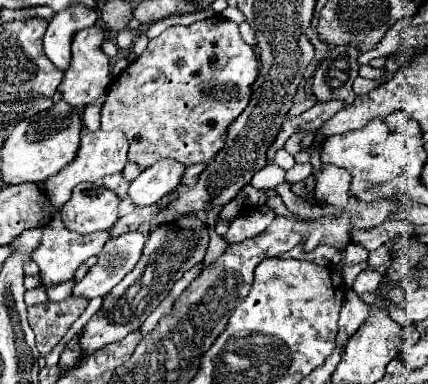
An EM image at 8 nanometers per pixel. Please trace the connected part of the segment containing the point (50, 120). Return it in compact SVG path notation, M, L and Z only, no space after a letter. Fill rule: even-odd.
M65 102L55 104L49 112L41 112L35 118L21 120L7 134L7 138L3 142L3 148L1 148L1 178L9 186L23 184L23 182L35 182L35 184L45 182L45 178L57 174L65 164L69 164L69 160L73 160L73 156L77 152L77 144L79 144L79 134L81 134L81 118L79 118L79 112L75 108L69 108Z

